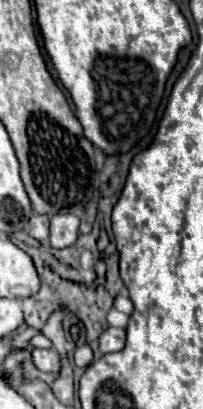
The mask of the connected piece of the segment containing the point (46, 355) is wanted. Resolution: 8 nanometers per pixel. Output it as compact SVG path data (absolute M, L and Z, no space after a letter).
M32 349L32 363L40 371L60 371L60 357L54 349Z

